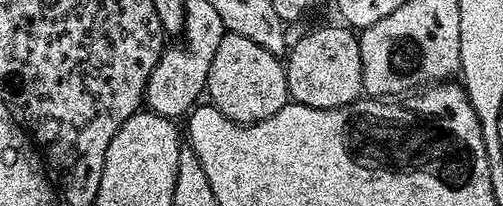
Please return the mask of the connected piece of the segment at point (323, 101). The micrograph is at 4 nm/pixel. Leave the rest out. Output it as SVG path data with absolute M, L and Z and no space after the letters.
M324 25L309 33L301 32L298 40L291 42L286 53L284 74L288 80L289 98L295 104L333 109L361 100L364 84L360 38L351 28L340 25Z

